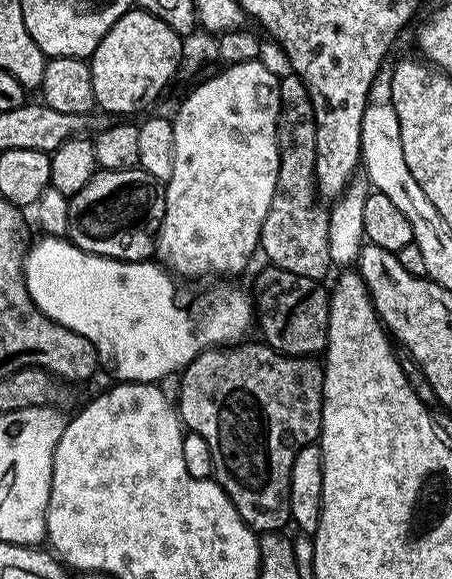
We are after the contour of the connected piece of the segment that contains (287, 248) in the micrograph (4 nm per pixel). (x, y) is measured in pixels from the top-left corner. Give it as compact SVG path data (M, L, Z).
M295 74L281 75L280 82L280 115L276 117L276 145L280 155L280 169L278 182L274 190L274 198L266 210L266 222L262 222L260 231L259 251L269 265L282 270L290 270L290 274L302 274L302 278L323 281L328 268L333 267L328 245L328 213L327 207L319 204L318 189L316 187L316 147L318 134L316 133L316 119L314 106L310 102L310 94L306 94L306 86Z

